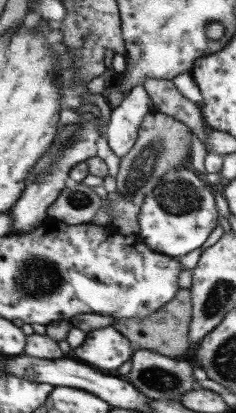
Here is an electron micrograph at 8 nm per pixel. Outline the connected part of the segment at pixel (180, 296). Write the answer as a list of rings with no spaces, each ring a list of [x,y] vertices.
[[[179,288],[175,296],[170,301],[162,304],[162,307],[159,307],[154,313],[142,319],[138,317],[116,318],[111,326],[137,349],[142,347],[152,351],[152,353],[175,358],[185,354],[190,348],[190,343],[188,343],[188,322],[190,322],[190,318],[191,297],[189,289]]]

